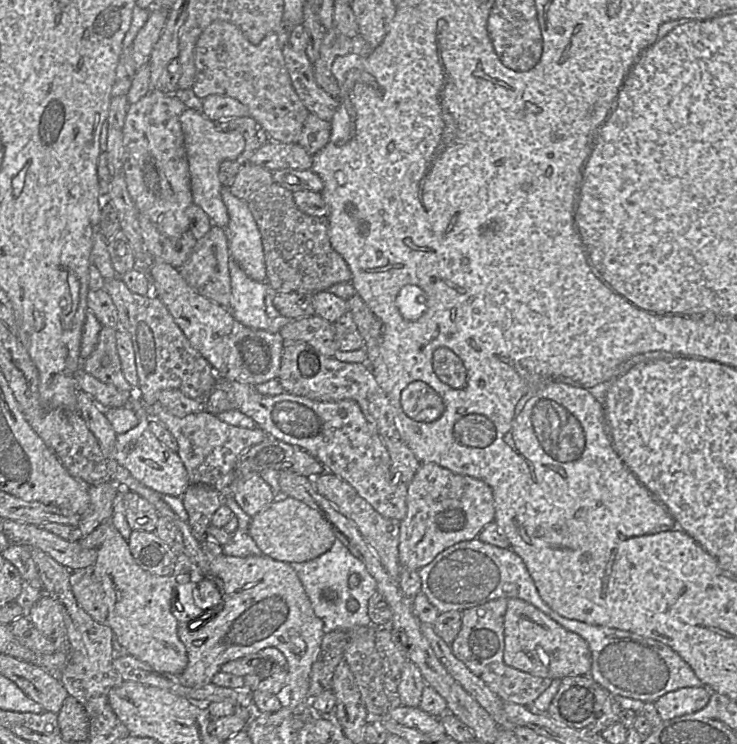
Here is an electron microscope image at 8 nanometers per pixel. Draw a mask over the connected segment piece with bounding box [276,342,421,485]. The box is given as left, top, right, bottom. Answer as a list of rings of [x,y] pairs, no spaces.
[[[301,342],[285,346],[276,378],[288,394],[322,402],[356,401],[366,420],[376,429],[390,456],[390,474],[393,484],[410,484],[421,463],[402,439],[395,424],[395,409],[375,379],[367,363],[341,362],[320,353],[311,345]]]

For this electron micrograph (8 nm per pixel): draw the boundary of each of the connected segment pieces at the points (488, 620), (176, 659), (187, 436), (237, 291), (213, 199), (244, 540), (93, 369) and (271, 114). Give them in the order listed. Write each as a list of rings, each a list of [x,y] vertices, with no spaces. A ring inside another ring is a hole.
[[[498,598],[465,610],[462,613],[461,630],[451,643],[451,649],[504,702],[532,705],[553,680],[530,675],[504,663],[504,620],[507,605],[508,599]]]
[[[112,525],[102,537],[102,542],[97,548],[96,562],[90,567],[92,575],[101,584],[105,603],[108,607],[108,615],[105,624],[114,634],[114,639],[122,647],[125,653],[148,664],[156,672],[165,675],[180,675],[188,663],[187,649],[178,637],[179,620],[174,614],[179,614],[178,603],[172,605],[175,598],[176,578],[172,575],[157,576],[142,569],[133,558],[127,540]]]
[[[159,403],[147,407],[150,417],[161,422],[176,439],[177,453],[187,470],[190,483],[210,485],[222,494],[233,483],[233,470],[239,455],[266,438],[273,437],[258,426],[253,429],[232,426],[206,411],[177,417]]]
[[[230,258],[231,278],[230,308],[233,317],[256,330],[267,330],[272,319],[266,313],[265,297],[271,290],[267,282],[251,279],[242,268]]]
[[[186,109],[180,116],[180,122],[189,163],[193,203],[206,212],[213,225],[224,229],[229,222],[229,215],[221,195],[224,184],[219,178],[219,167],[225,160],[237,159],[245,148],[245,139],[238,132],[219,130],[217,123],[207,118],[201,111]]]
[[[233,494],[225,496],[225,504],[229,506],[238,519],[238,526],[229,543],[223,546],[223,555],[246,557],[260,555],[261,550],[248,533],[251,517],[245,513],[234,499]]]
[[[102,327],[92,353],[82,361],[82,370],[103,383],[115,386],[119,391],[135,394],[135,389],[125,379],[116,348],[117,328]]]
[[[223,20],[212,22],[200,35],[195,47],[196,76],[192,87],[194,94],[202,100],[210,95],[234,98],[247,106],[249,116],[261,125],[267,133],[269,141],[297,144],[305,120],[310,112],[306,109],[292,86],[282,46],[276,33],[266,35],[259,44],[254,45],[248,41],[236,25]]]

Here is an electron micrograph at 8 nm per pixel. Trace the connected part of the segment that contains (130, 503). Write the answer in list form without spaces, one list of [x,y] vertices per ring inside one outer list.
[[[125,490],[122,503],[131,530],[153,532],[160,517],[155,506],[136,492]]]

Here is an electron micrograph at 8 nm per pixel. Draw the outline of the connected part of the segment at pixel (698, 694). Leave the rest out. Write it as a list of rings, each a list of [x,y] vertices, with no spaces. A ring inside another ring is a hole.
[[[705,686],[685,687],[664,694],[654,702],[654,705],[661,719],[667,721],[703,709],[712,693]]]

